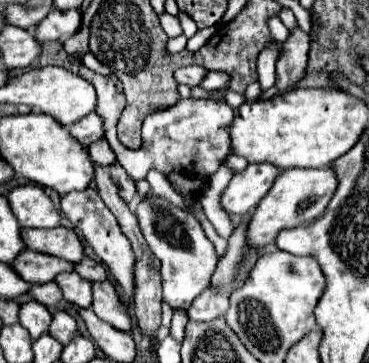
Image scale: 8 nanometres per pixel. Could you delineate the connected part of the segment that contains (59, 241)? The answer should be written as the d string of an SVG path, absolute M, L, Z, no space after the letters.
M58 226L52 230L24 228L22 238L28 248L58 256L58 258L74 262L74 264L78 264L86 256L82 242L72 228L64 228L64 226Z

